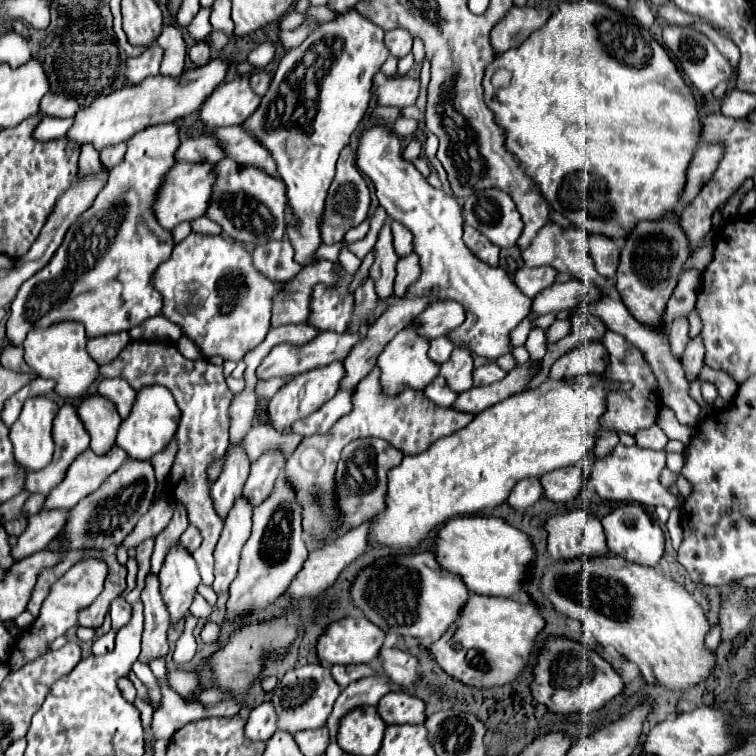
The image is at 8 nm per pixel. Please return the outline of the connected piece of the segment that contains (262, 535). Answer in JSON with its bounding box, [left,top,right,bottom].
[228,474,308,614]

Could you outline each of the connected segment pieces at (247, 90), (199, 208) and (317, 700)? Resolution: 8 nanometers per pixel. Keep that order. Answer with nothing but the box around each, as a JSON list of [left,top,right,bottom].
[[200,76,260,128],[152,162,212,230],[272,664,340,734]]

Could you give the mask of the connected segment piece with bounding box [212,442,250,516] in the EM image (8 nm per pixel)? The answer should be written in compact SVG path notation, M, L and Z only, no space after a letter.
M238 442L228 448L222 464L222 472L212 486L212 498L216 502L216 510L220 510L220 516L226 516L228 510L232 508L234 498L242 494L248 474L250 474L250 460L242 444Z

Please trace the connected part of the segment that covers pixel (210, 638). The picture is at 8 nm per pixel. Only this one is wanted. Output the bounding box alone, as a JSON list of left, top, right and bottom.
[200,620,218,642]

